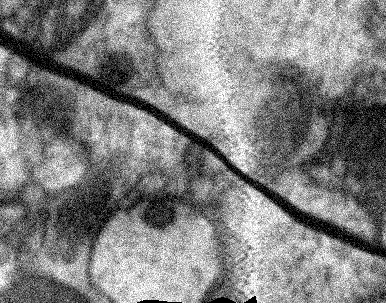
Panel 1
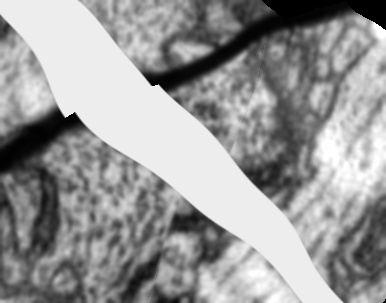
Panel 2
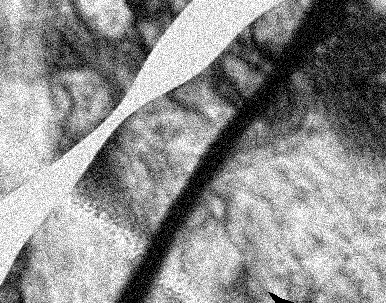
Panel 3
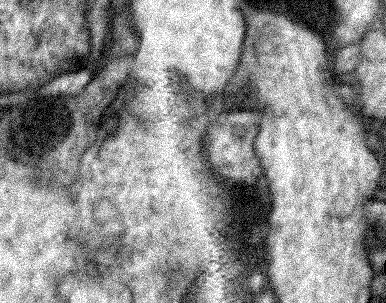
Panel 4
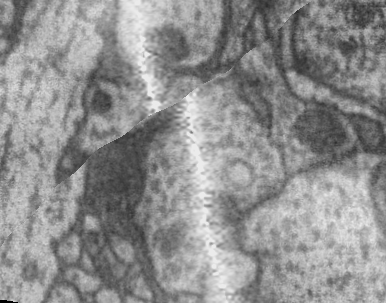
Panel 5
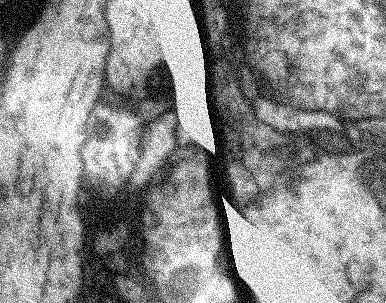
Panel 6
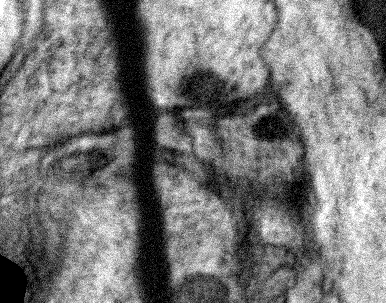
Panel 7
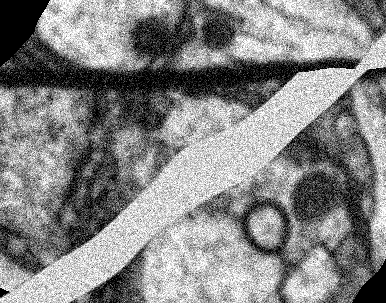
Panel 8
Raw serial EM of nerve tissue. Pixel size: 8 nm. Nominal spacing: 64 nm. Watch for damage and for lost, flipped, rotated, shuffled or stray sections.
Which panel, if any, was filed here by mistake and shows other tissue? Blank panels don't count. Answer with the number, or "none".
none

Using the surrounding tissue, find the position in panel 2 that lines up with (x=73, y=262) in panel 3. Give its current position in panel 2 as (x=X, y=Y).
(x=344, y=173)

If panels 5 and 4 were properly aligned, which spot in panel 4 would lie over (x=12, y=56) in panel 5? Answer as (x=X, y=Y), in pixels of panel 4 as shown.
(x=336, y=102)

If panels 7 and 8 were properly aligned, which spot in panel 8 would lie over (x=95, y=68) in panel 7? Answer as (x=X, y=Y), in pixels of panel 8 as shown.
(x=29, y=138)

